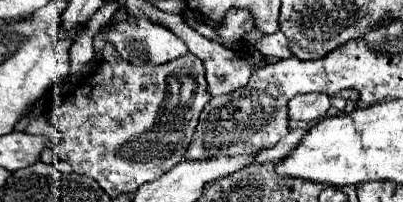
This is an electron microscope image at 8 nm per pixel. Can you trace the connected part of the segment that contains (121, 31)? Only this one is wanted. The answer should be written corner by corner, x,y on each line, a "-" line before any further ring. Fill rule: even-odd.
128,16
124,22
118,22
108,34
106,34
108,42
112,42
112,46
116,48
116,52
130,64
136,66
158,66
158,64
166,64
170,60
176,60
180,56
184,56
188,52
186,44
182,38
178,38
174,32
170,32
168,28
150,22
148,18
134,18

